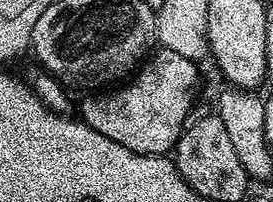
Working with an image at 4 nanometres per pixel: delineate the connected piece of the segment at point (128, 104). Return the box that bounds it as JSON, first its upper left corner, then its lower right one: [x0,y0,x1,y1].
[79,50,198,155]

